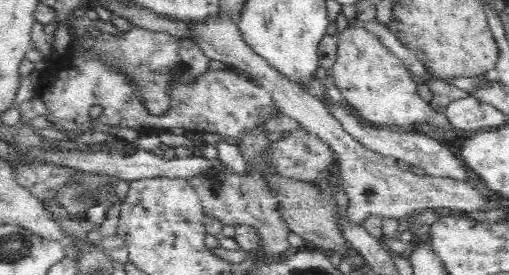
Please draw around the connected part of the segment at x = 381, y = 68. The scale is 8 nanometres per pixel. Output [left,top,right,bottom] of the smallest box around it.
[331,27,448,129]

